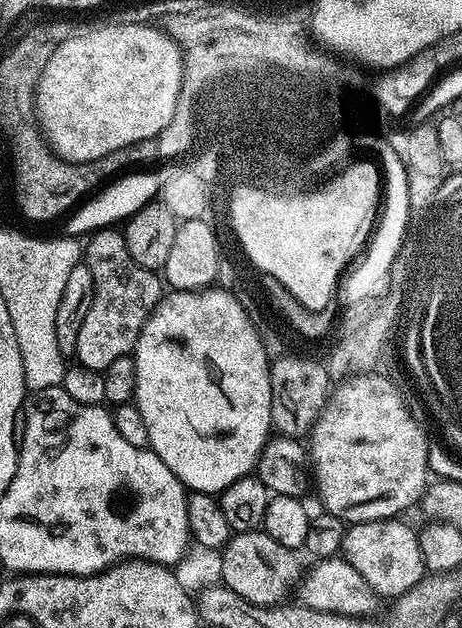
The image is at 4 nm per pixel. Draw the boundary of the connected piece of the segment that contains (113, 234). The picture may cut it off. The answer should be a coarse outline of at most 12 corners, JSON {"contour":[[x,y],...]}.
{"contour":[[125,232],[85,238],[92,307],[77,364],[104,371],[133,354],[164,296],[128,255]]}

